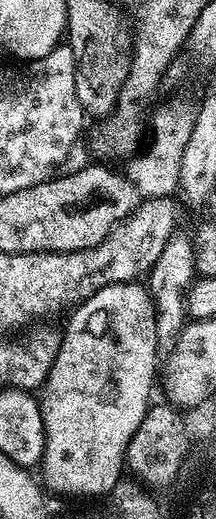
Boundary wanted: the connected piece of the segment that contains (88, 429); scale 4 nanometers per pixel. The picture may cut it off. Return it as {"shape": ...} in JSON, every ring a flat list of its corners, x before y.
{"shape":[[133,281,98,289,69,315,68,332,60,335,58,355,44,379,38,401,44,425,40,479,50,493,100,497,121,482,128,446,147,415,152,382,158,379,156,306,149,288]]}

